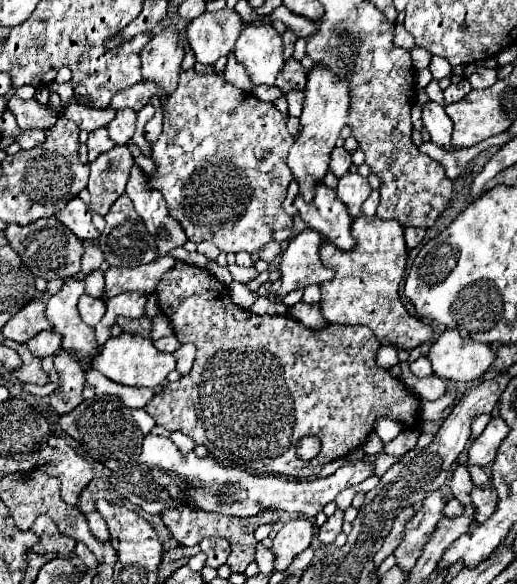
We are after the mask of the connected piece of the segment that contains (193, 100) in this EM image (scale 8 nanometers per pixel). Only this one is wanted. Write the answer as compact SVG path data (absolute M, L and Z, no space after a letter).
M195 69L181 71L179 85L171 95L165 95L153 81L139 81L127 89L121 89L109 107L141 111L153 97L159 97L163 105L163 131L155 143L151 143L151 159L155 161L155 173L145 175L147 185L163 193L169 215L177 219L189 241L211 241L221 251L259 251L269 241L285 241L291 235L293 221L283 211L281 203L287 197L291 183L291 171L285 163L293 145L293 135L287 131L287 113L275 109L273 103L259 101L247 91L227 83L223 75L197 73Z

